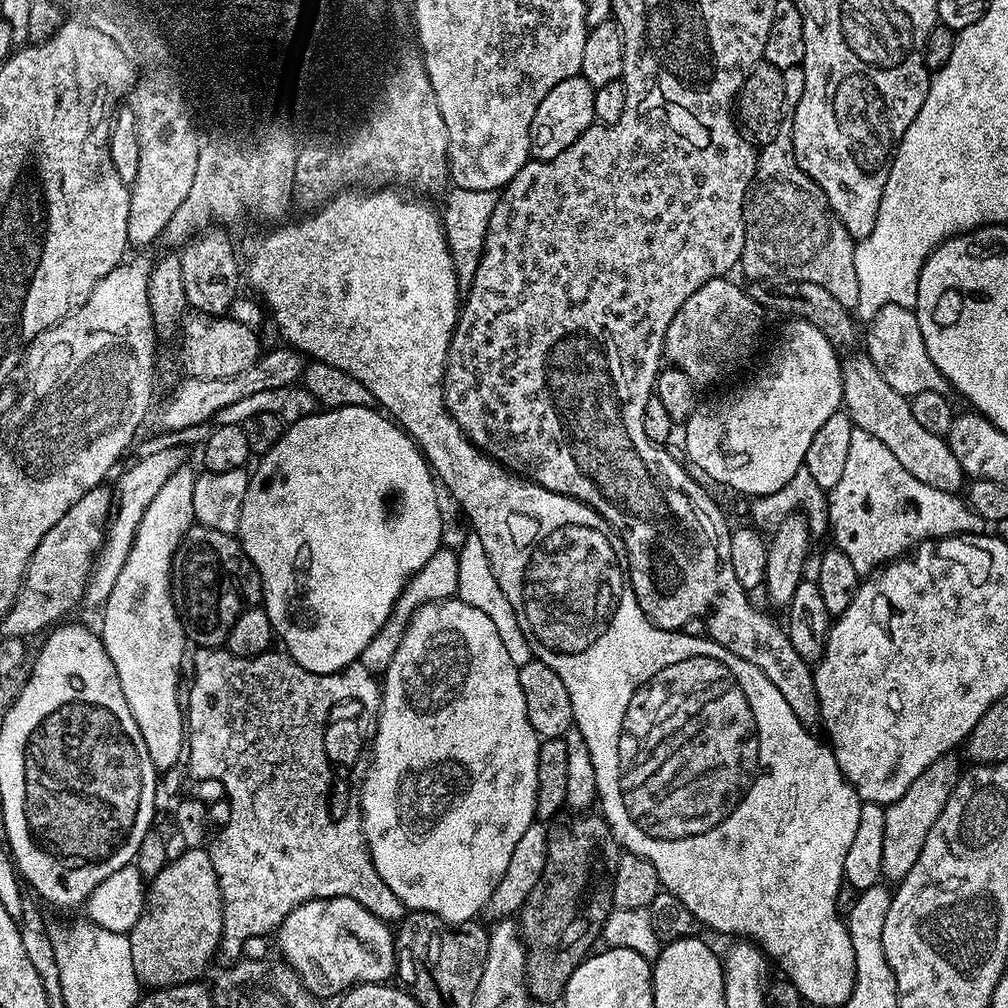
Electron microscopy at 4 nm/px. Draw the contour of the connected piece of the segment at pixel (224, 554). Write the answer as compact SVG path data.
M193 526L184 533L184 539L178 545L176 554L172 558L170 591L177 613L182 614L186 621L187 639L191 643L193 640L193 645L211 649L227 641L228 633L237 618L249 608L257 607L262 600L260 575L256 573L254 565L249 562L248 555L241 548L239 539L233 538L227 532L215 532L203 526Z

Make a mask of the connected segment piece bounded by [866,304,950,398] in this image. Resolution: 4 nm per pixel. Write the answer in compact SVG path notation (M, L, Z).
M888 304L870 321L866 330L872 333L872 349L867 351L866 355L874 362L890 390L896 390L907 398L927 392L945 397L949 395L950 385L947 378L936 369L930 354L926 354L926 344L922 342L922 332L913 309Z

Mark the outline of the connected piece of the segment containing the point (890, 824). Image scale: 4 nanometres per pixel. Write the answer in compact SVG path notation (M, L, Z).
M947 755L934 761L910 784L910 790L906 790L902 798L884 808L880 874L885 881L889 880L889 885L899 885L906 878L906 874L910 874L914 862L918 862L918 854L922 854L922 846L926 846L926 834L930 834L930 826L938 822L938 814L942 814L954 787L952 759L951 755Z

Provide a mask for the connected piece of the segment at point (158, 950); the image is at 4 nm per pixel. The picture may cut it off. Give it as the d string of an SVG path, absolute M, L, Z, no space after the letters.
M203 847L187 849L153 877L152 884L157 896L152 915L141 916L128 933L134 972L139 983L153 989L191 983L213 961L222 941L224 903L211 853Z

